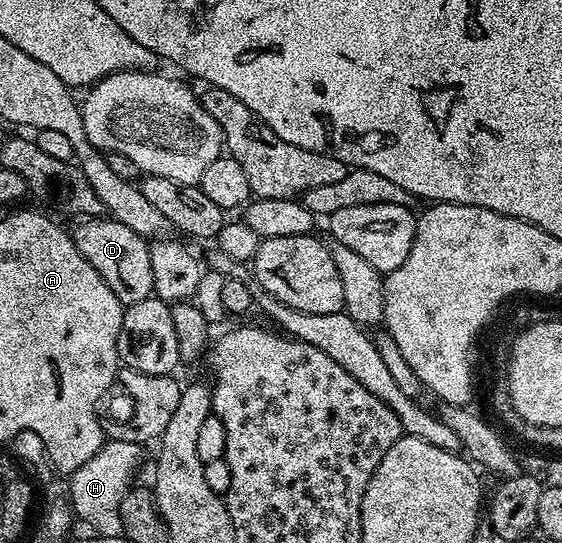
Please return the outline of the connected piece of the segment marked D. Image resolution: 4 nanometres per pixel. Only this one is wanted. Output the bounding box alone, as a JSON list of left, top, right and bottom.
[80,215,155,307]

